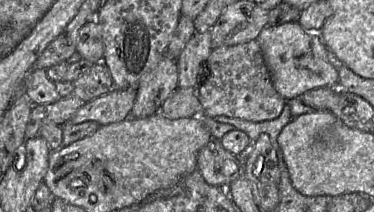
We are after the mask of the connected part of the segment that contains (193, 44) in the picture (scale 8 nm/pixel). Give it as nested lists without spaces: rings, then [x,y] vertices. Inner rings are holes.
[[[209,31],[195,32],[187,42],[176,60],[178,69],[178,85],[180,88],[196,89],[207,77],[206,62],[212,51],[212,38]],[[202,66],[201,78],[198,73]]]

